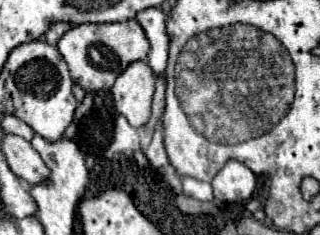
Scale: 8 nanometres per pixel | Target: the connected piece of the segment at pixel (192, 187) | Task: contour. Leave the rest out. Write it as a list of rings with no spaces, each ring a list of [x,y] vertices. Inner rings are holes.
[[[184,177],[182,179],[182,187],[184,187],[184,193],[198,199],[198,201],[212,201],[214,199],[214,191],[212,191],[212,185],[206,183],[206,181],[198,181],[198,179],[192,179],[192,177]]]

